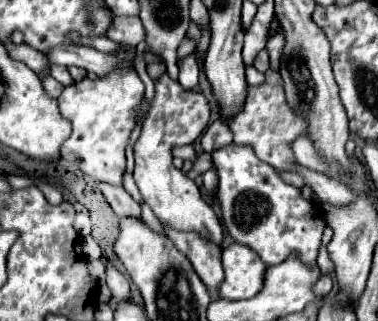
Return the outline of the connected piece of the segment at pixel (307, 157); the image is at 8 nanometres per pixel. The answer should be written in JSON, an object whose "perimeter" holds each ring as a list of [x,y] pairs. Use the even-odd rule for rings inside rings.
{"perimeter":[[[301,136],[297,138],[297,142],[291,144],[293,146],[293,154],[295,160],[307,168],[313,168],[317,172],[323,172],[329,176],[329,170],[325,170],[325,162],[321,162],[321,158],[317,158],[317,154],[313,154],[313,146],[309,140],[303,140]]]}

